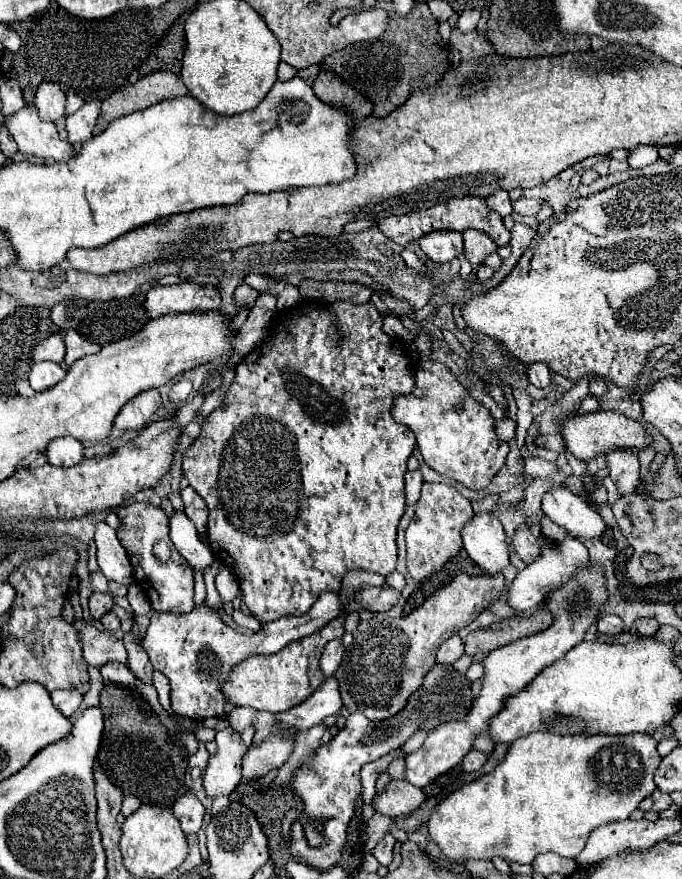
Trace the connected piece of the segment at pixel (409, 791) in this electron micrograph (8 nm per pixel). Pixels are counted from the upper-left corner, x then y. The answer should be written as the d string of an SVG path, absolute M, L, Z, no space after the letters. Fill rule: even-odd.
M391 780L383 792L377 792L373 798L373 808L379 814L397 818L401 814L413 812L423 802L421 788L411 786L405 780Z

